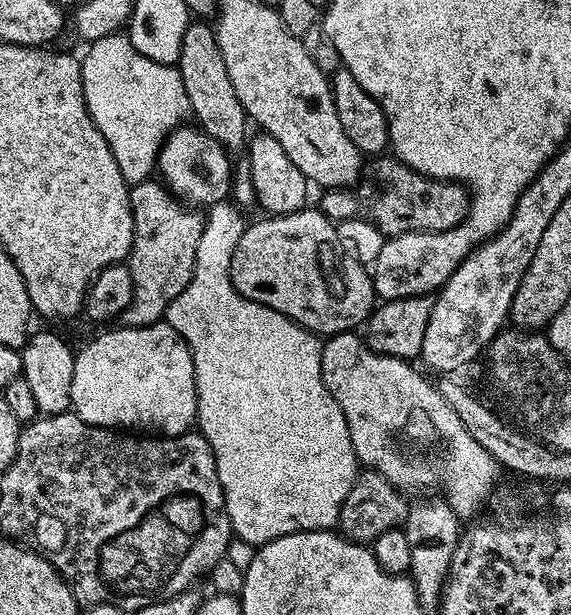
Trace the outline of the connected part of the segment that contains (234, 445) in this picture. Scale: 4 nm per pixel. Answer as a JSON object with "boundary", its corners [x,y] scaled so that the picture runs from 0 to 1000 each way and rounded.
{"boundary":[[[391,327],[366,332],[357,350],[354,377],[350,379],[350,400],[343,403],[343,431],[336,437],[336,457],[294,496],[287,519],[308,541],[333,563],[336,574],[336,593],[343,613],[343,639],[347,641],[347,680],[345,699],[364,717],[364,724],[375,738],[378,750],[378,769],[385,776],[385,795],[392,802],[396,833],[403,842],[403,862],[415,875],[434,880],[447,893],[461,889],[466,883],[483,880],[483,873],[504,873],[504,867],[525,867],[527,863],[574,863],[592,855],[595,828],[616,795],[616,789],[627,780],[630,754],[623,737],[616,730],[616,711],[609,711],[609,685],[602,685],[602,672],[595,659],[588,659],[588,646],[574,639],[574,633],[564,618],[560,607],[560,580],[564,579],[566,553],[555,543],[517,525],[483,504],[450,494],[448,489],[431,488],[417,480],[408,467],[406,450],[401,447],[401,431],[406,428],[406,411],[427,384],[434,356],[424,350],[426,338],[408,327]]]}

